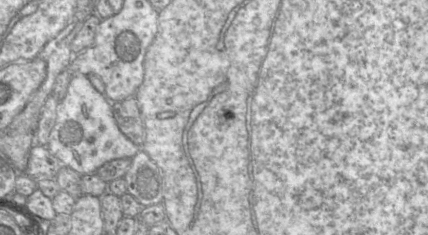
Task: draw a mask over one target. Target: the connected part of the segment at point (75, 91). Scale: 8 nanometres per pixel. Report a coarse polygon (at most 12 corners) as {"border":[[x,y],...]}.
{"border":[[73,73],[46,147],[81,176],[141,150]]}

